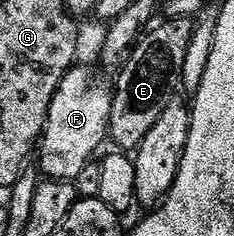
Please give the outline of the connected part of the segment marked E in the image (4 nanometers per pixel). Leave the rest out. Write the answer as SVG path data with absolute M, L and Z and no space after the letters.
M174 17L162 22L162 25L154 24L129 50L128 57L116 74L118 77L111 103L109 137L121 151L136 150L143 143L147 131L151 131L151 127L159 123L163 107L167 107L167 103L175 95L181 80L183 59L187 56L187 43L193 32L194 22L187 17Z

